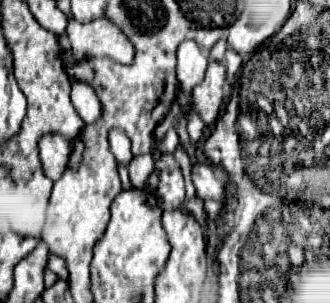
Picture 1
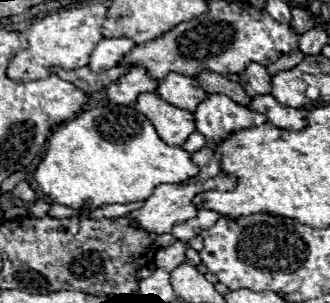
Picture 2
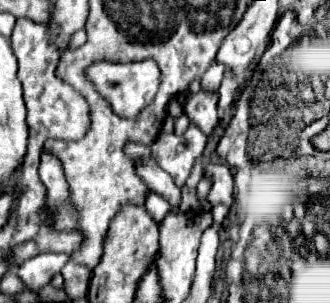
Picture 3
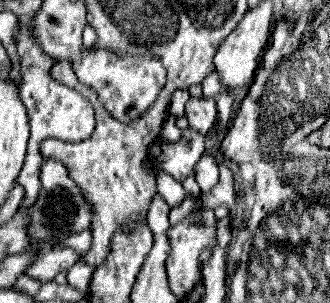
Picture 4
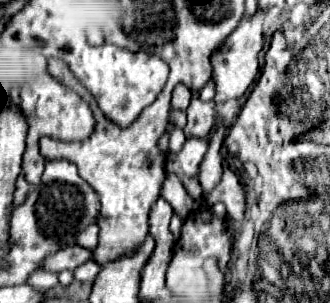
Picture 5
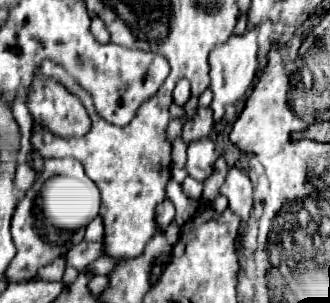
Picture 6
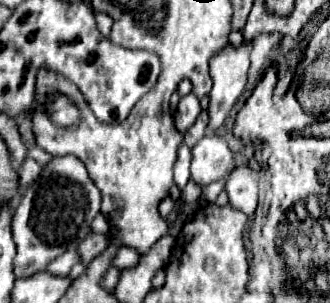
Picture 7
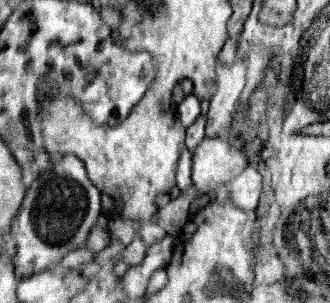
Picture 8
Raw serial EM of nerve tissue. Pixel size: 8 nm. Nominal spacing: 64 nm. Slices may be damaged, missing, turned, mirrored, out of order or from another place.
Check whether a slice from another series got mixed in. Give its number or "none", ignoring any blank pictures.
2

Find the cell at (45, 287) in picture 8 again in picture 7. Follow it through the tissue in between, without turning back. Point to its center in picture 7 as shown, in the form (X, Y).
(38, 295)

